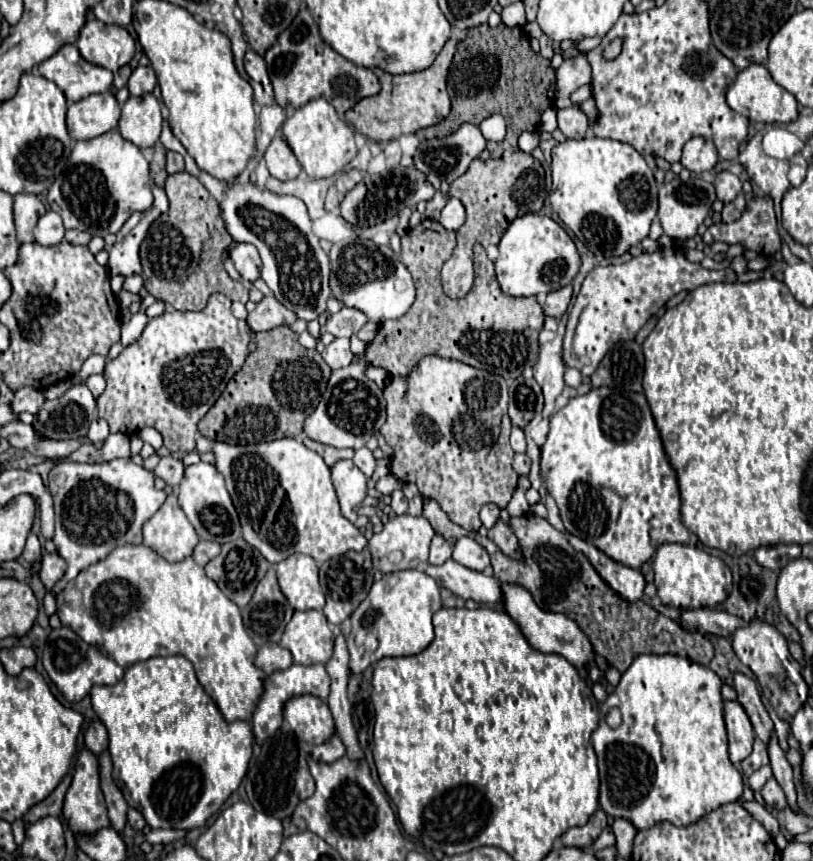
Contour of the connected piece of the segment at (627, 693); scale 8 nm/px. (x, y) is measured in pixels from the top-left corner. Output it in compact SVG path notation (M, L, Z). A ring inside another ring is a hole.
M643 654L633 660L615 692L609 694L601 706L601 718L605 718L609 708L619 706L623 724L619 728L609 728L605 720L601 720L591 736L601 774L599 802L609 816L627 818L637 830L651 828L663 820L669 820L675 826L687 826L699 820L703 812L741 798L743 778L727 754L721 686L723 682L713 670L675 654Z

